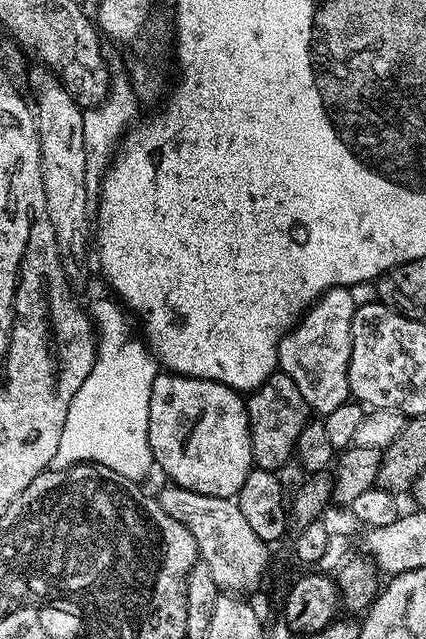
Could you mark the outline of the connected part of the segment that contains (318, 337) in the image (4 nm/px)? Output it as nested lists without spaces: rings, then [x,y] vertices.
[[[331,288],[318,296],[295,327],[282,336],[277,346],[277,363],[299,386],[299,394],[314,413],[324,414],[343,406],[349,399],[349,359],[351,358],[351,322],[358,301],[349,288]]]

